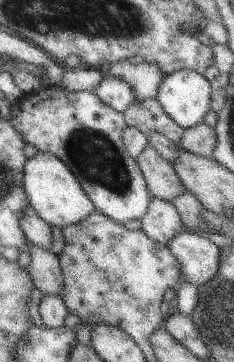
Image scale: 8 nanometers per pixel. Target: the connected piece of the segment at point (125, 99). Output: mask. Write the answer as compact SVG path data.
M103 76L94 92L102 103L109 105L121 114L136 102L132 85L120 77Z

